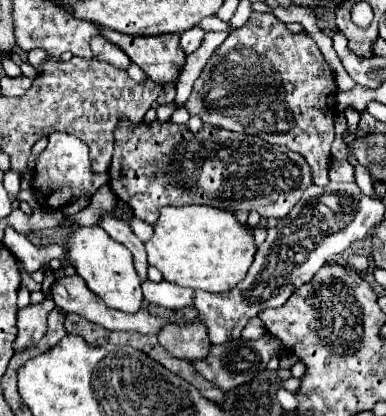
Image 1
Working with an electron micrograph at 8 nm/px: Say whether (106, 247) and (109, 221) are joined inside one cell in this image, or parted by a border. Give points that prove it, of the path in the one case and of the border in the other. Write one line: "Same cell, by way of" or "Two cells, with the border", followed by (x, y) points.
Two cells, with the border (99, 225), (101, 229), (105, 230), (105, 233), (108, 233), (110, 238), (124, 245), (133, 256)

